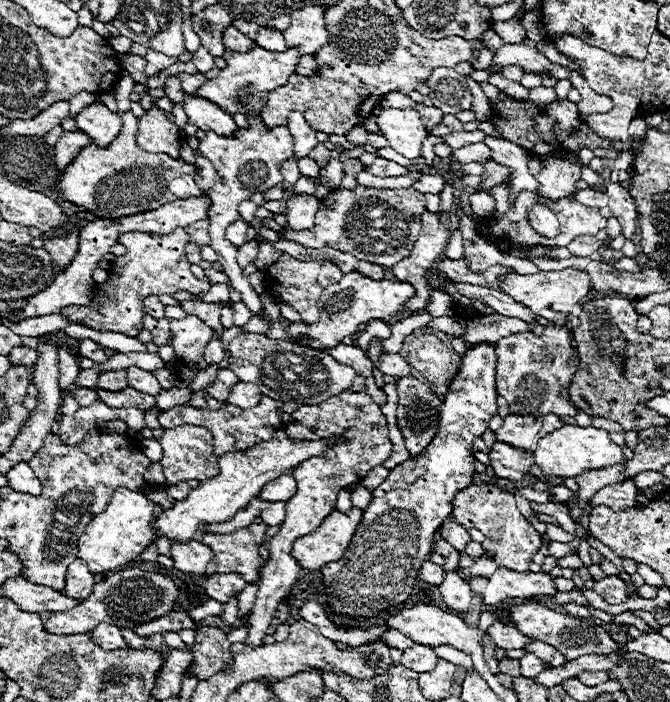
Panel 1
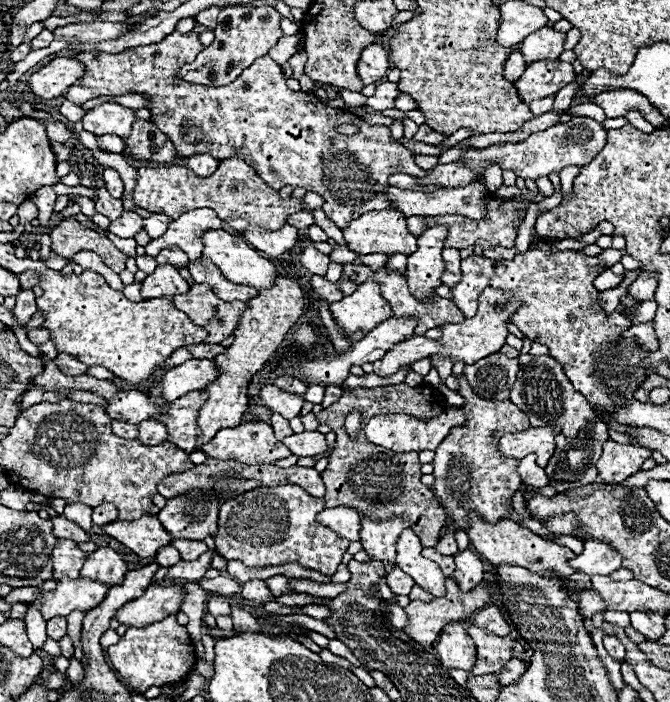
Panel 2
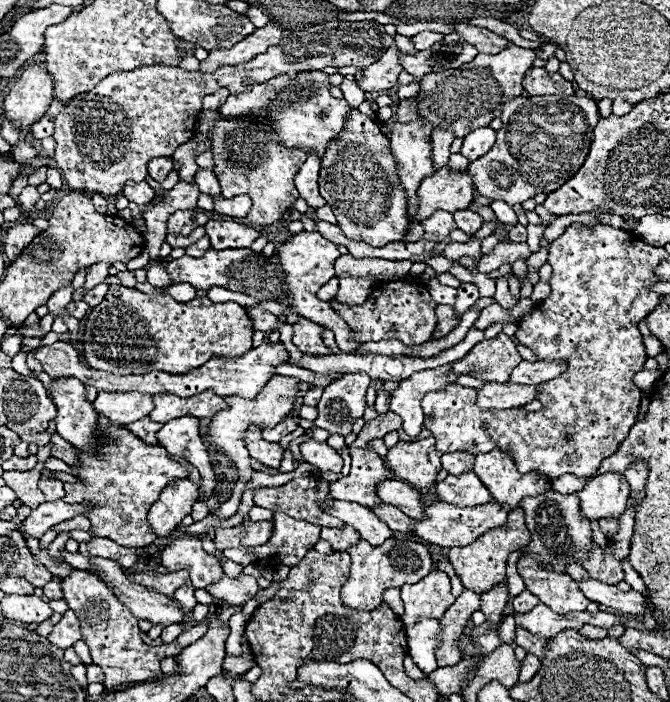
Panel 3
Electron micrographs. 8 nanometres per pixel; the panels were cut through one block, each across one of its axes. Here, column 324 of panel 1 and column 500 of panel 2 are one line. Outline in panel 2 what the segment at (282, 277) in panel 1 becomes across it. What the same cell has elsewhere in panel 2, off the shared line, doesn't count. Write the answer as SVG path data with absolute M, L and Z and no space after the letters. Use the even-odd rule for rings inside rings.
M548 242L532 244L524 254L516 254L514 260L488 260L484 256L470 256L462 260L462 280L456 284L456 288L452 288L454 304L462 310L466 318L471 318L477 312L477 300L483 288L494 286L494 288L512 290L512 296L524 302L520 310L512 316L512 324L516 324L522 330L522 334L528 336L530 340L548 346L550 356L564 366L564 372L570 372L566 376L574 384L576 392L586 396L586 400L592 404L594 410L616 412L616 408L622 408L624 404L634 400L634 392L642 386L646 378L646 370L640 364L650 352L640 348L636 340L622 340L622 332L626 332L634 324L630 318L626 318L628 314L624 310L606 314L602 304L598 302L600 292L594 290L592 282L598 274L604 272L604 268L606 266L602 260L594 256L586 256L584 252L578 250L552 252Z

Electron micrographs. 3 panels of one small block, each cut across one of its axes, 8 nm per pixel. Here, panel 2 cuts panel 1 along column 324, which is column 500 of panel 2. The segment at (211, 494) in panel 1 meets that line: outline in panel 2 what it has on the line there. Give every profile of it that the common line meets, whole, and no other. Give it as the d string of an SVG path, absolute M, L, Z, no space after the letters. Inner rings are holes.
M544 426L544 428L526 428L522 432L514 432L514 434L504 434L500 438L498 450L504 456L522 460L528 454L536 454L538 456L538 466L546 466L548 460L554 454L556 442L554 436L560 434L558 426Z

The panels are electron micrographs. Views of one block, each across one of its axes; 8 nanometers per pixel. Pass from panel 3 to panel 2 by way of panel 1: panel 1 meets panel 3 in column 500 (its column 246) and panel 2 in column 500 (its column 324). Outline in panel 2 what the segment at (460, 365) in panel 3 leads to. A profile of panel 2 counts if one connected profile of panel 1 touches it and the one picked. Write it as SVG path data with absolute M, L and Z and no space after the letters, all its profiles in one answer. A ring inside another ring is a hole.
M496 352L478 360L476 364L466 364L464 374L472 388L480 392L480 396L492 396L492 400L508 398L508 390L516 380L520 364L516 358L506 358L504 354Z

